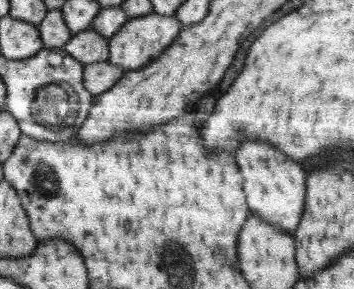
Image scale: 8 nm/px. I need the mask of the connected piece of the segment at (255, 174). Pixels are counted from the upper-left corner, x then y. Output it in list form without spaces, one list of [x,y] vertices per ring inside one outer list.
[[[244,140],[233,154],[244,176],[244,192],[248,194],[250,210],[264,222],[292,235],[304,212],[306,172],[294,160],[288,160],[284,152],[260,140]]]

